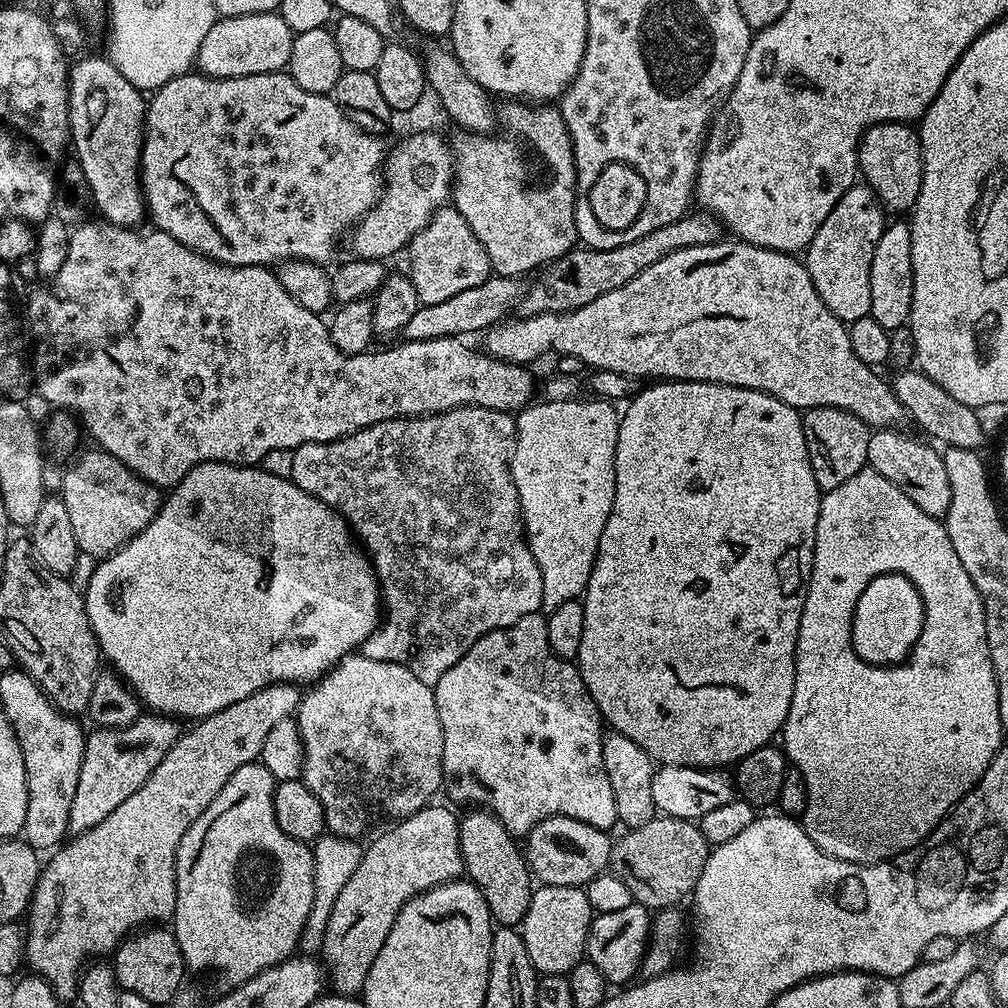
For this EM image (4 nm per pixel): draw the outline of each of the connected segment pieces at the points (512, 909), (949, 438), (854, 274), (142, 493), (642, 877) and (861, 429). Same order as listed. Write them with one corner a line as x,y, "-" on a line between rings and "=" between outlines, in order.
487,810
469,812
472,812
469,816
459,817
460,849
467,879
476,885
482,898
486,898
486,906
497,925
505,928
523,925
526,910
530,910
534,877
521,845
517,837
508,832
506,826
502,826
502,822
493,812
=
900,370
895,374
897,376
891,377
890,380
894,394
898,398
898,402
902,402
904,411
910,420
921,428
919,431
925,437
931,438
933,441
941,440
941,445
950,448
961,448
971,452
983,449
986,433
984,424
978,422
976,409
958,402
958,398
950,398
950,394
946,394
946,390
942,390
942,386
935,384
925,372
=
863,182
853,184
830,210
826,222
818,226
818,234
806,249
806,267
818,290
818,298
845,325
870,313
870,262
874,262
874,246
882,238
886,213
872,189
=
81,451
71,461
73,464
64,476
62,499
74,526
74,542
78,542
81,553
85,557
103,558
134,539
156,517
162,503
162,492
155,484
148,483
118,462
118,458
109,452
95,451
=
657,814
650,822
637,828
629,828
623,834
625,836
612,845
612,853
608,859
611,875
617,876
626,885
626,890
630,890
633,901
646,909
659,910
679,905
680,900
683,897
685,899
695,888
710,851
710,845
701,834
699,825
690,820
=
809,408
802,419
810,470
814,470
814,480
823,493
837,489
846,479
857,476
866,467
872,432
862,418
837,408

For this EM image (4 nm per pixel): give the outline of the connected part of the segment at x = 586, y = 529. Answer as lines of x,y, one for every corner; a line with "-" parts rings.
585,398
566,402
533,402
515,417
516,444
512,447
512,477
520,499
520,515
524,521
524,534
528,541
528,549
538,562
538,570
542,574
543,607
551,610
562,606
562,602
580,600
588,588
592,567
598,554
598,542
602,538
602,530
606,526
606,518
610,518
610,510
614,506
616,493
616,447
618,446
618,426
621,413
615,412
613,405
603,398

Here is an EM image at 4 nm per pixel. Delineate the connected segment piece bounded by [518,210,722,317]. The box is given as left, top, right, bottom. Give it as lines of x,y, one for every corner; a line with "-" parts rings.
692,210
680,219
666,226
658,226
658,230
650,230
650,234
617,248
593,250
587,246
577,246
535,273
536,281
523,289
518,305
519,315
525,317
541,316
547,312
573,312
610,290
618,290
630,282
630,278
638,278
638,274
642,274
646,266
654,266
658,258
666,258
666,254
674,254
674,250
717,243
721,236
722,225
711,211

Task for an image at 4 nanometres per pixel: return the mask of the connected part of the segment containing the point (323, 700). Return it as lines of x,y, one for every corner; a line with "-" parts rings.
349,654
303,693
294,719
304,747
302,779
314,790
314,798
322,802
324,827
333,836
360,838
368,823
383,812
393,812
396,818
413,816
433,803
432,795
441,791
444,743
436,693
433,685
414,678
406,666

